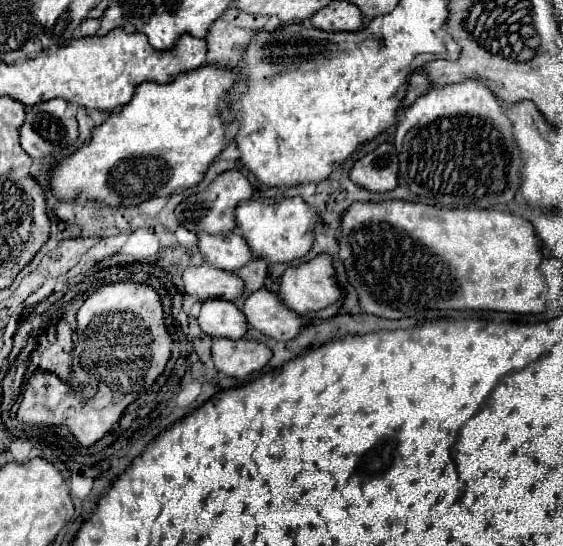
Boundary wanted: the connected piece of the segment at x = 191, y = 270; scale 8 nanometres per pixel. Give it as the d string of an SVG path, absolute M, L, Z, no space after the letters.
M204 263L202 267L188 267L182 279L184 279L184 291L198 297L200 301L218 297L234 301L244 291L244 281L236 273L216 269L208 263Z

